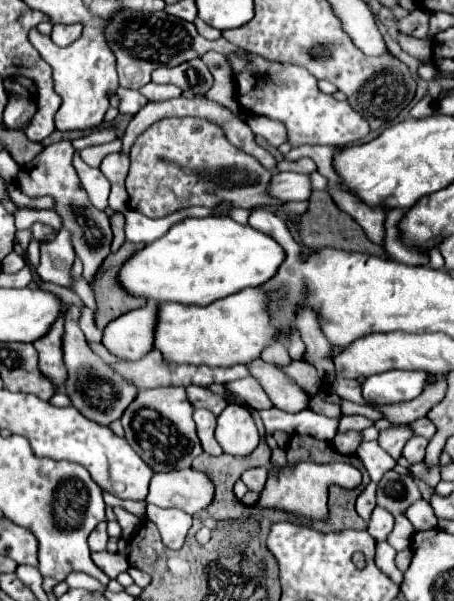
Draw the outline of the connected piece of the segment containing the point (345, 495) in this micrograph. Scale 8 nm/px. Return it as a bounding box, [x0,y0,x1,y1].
[315,486,367,532]

